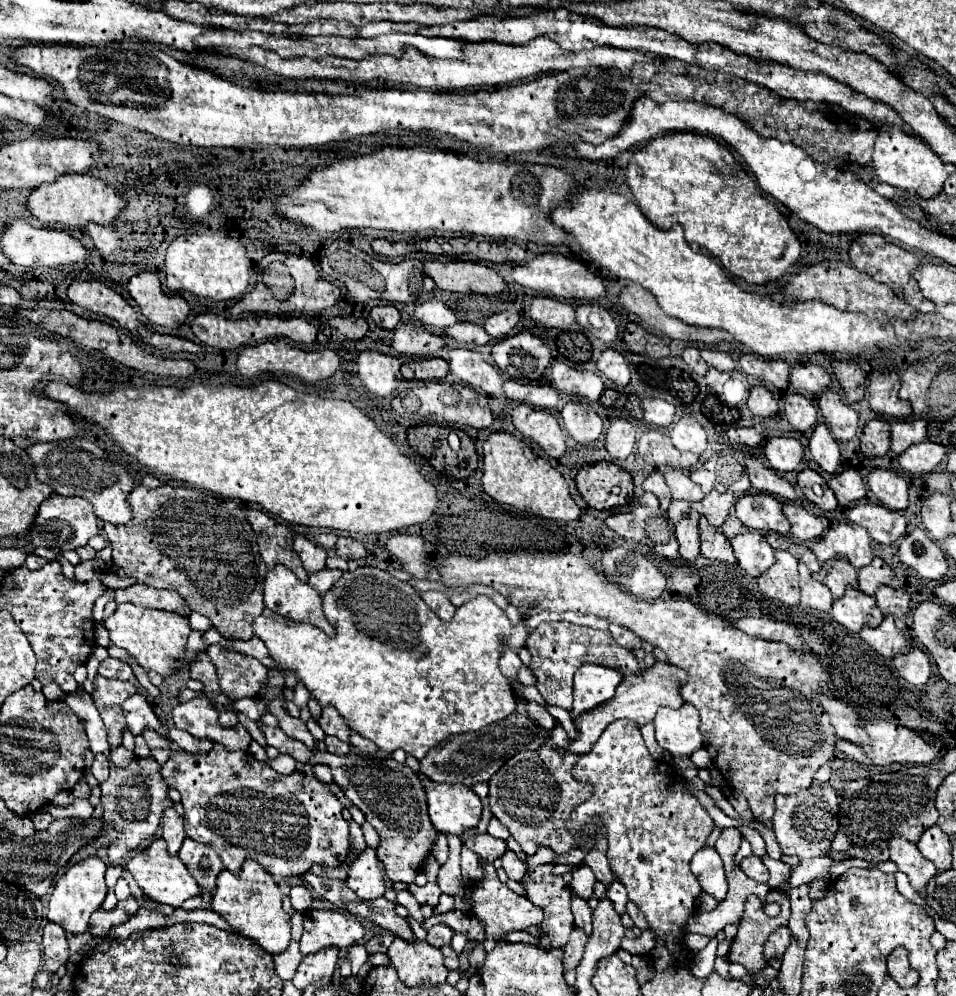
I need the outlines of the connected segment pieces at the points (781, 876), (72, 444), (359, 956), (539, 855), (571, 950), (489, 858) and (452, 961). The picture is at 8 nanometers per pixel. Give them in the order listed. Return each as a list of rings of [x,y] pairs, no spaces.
[[[768,854],[762,860],[766,862],[766,867],[770,870],[770,880],[767,882],[770,888],[778,888],[780,882],[790,878],[790,874],[792,874],[792,866],[790,864],[786,864],[782,860],[772,860]]]
[[[94,438],[34,442],[30,448],[26,448],[26,452],[36,466],[38,480],[50,484],[56,494],[80,496],[88,500],[94,506],[96,516],[110,524],[128,524],[128,520],[132,518],[132,510],[128,508],[126,498],[134,490],[134,478],[130,476],[126,466],[114,460]]]
[[[356,944],[356,946],[352,946],[352,948],[350,948],[350,952],[346,954],[346,958],[352,962],[352,974],[354,974],[354,976],[358,976],[358,972],[360,972],[362,964],[368,960],[368,952],[364,950],[364,946],[362,946],[362,944]]]
[[[545,846],[540,847],[533,856],[526,856],[528,866],[533,868],[547,863],[557,864],[560,863],[560,861],[560,856]]]
[[[578,928],[572,930],[572,936],[570,936],[568,944],[562,948],[562,950],[564,950],[564,968],[566,968],[566,970],[576,968],[576,964],[578,964],[580,958],[582,958],[586,940],[588,940],[588,936],[586,936],[582,930],[578,930]]]
[[[476,834],[476,836],[468,836],[464,840],[464,846],[468,846],[472,852],[476,852],[482,860],[486,862],[494,862],[496,858],[502,858],[504,852],[508,850],[504,840],[492,838],[490,834]]]
[[[448,944],[448,946],[440,948],[440,950],[442,950],[442,954],[444,954],[444,964],[448,966],[448,970],[454,970],[454,972],[462,974],[462,968],[460,968],[460,964],[458,964],[458,954],[452,950],[452,946]]]

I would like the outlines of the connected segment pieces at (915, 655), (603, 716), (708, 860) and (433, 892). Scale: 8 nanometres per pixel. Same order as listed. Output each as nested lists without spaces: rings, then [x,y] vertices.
[[[912,648],[906,654],[896,654],[894,666],[906,682],[910,682],[914,686],[926,686],[928,684],[930,660],[928,660],[926,652],[922,652],[920,648]]]
[[[656,662],[654,666],[644,668],[640,674],[626,676],[620,682],[620,686],[616,688],[616,696],[614,698],[610,698],[608,702],[604,702],[604,704],[600,704],[600,706],[596,706],[592,710],[580,714],[578,718],[574,718],[574,726],[576,726],[576,730],[580,734],[570,740],[570,744],[564,748],[564,752],[572,752],[572,754],[590,752],[592,746],[596,744],[596,740],[600,738],[600,734],[614,720],[628,718],[628,720],[634,720],[636,724],[644,726],[644,724],[654,720],[654,714],[658,712],[658,708],[662,708],[662,706],[678,708],[680,704],[684,704],[684,700],[678,694],[678,688],[680,688],[680,684],[684,684],[686,678],[688,678],[686,672],[680,672],[680,668],[674,668],[668,662]]]
[[[702,848],[692,858],[692,872],[698,878],[702,890],[714,896],[718,902],[726,896],[726,876],[724,864],[714,848]]]
[[[408,884],[408,892],[420,902],[420,904],[428,904],[428,906],[432,906],[432,908],[436,908],[438,906],[438,898],[440,898],[440,888],[438,888],[438,884],[426,884],[426,886],[416,886],[416,884]]]

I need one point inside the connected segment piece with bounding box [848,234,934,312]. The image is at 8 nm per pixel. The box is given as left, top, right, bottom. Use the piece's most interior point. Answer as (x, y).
(886, 263)

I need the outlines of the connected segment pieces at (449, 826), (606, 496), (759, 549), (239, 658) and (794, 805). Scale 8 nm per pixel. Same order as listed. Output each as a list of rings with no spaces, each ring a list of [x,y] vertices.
[[[424,778],[428,796],[428,812],[438,832],[450,832],[462,836],[466,830],[476,828],[482,814],[480,798],[462,784],[432,784]]]
[[[606,460],[582,466],[576,474],[576,488],[586,504],[596,510],[626,506],[634,494],[632,476]]]
[[[756,530],[730,538],[730,544],[734,548],[736,560],[742,566],[742,570],[746,570],[754,578],[758,578],[762,572],[766,572],[774,564],[772,546]]]
[[[220,644],[208,646],[206,652],[218,670],[222,690],[232,700],[254,698],[268,682],[268,668],[262,666],[256,658],[228,650]]]
[[[812,782],[812,786],[808,790],[800,790],[796,794],[788,794],[788,796],[776,794],[776,812],[774,812],[772,820],[774,820],[774,834],[776,834],[782,854],[786,854],[786,856],[796,854],[798,858],[802,858],[802,856],[812,858],[812,856],[826,854],[838,832],[838,818],[836,818],[834,802],[838,802],[836,790],[830,784],[820,784],[820,782]]]

